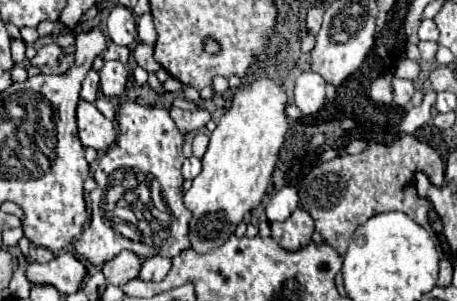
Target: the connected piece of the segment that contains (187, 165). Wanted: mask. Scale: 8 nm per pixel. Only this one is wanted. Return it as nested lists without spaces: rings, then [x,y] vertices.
[[[189,157],[183,163],[183,177],[185,179],[195,179],[201,173],[201,161],[197,157]]]

